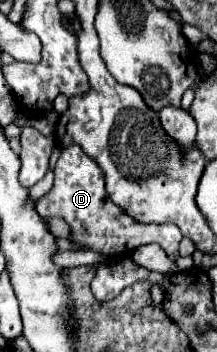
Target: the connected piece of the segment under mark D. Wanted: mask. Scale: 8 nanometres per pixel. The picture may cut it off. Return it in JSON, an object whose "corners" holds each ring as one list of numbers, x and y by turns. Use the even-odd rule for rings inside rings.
{"corners":[[71,144,61,150,61,156,55,164,55,184,53,188,37,200,39,214,55,214,71,226,71,240,89,250,97,250,111,256,127,256,141,244,159,244,167,256,175,256,181,232,175,224,139,224,113,204,105,190,105,180,99,164,91,160,79,146]]}

